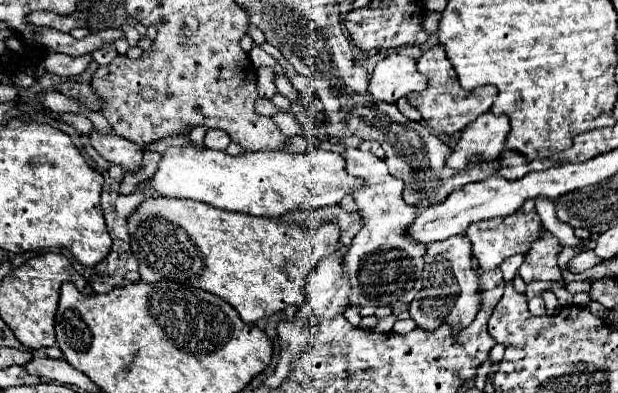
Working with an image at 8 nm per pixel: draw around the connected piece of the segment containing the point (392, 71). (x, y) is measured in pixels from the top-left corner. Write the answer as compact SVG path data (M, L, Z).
M402 53L386 55L370 77L368 91L378 101L396 103L408 93L426 89L426 77L416 69L416 61Z

